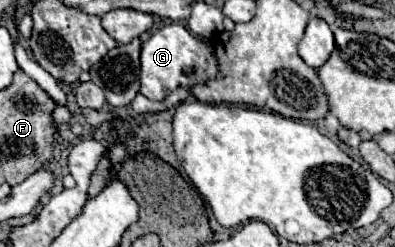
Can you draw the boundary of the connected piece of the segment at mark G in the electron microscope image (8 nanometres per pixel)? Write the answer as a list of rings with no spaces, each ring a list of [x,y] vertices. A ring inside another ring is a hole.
[[[168,24],[142,42],[140,52],[140,92],[150,100],[164,100],[178,86],[190,88],[198,82],[208,82],[216,76],[216,56],[210,42],[194,38],[184,26]]]

